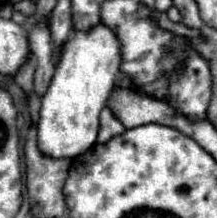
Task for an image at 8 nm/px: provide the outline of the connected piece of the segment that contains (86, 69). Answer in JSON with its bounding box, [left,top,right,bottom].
[37,25,119,159]

